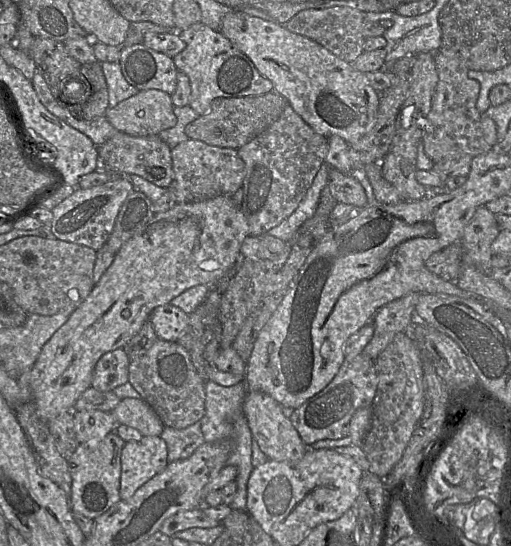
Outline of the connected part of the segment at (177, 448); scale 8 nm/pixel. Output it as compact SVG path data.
M200 421L180 430L165 426L160 437L167 446L168 463L189 458L205 442Z

